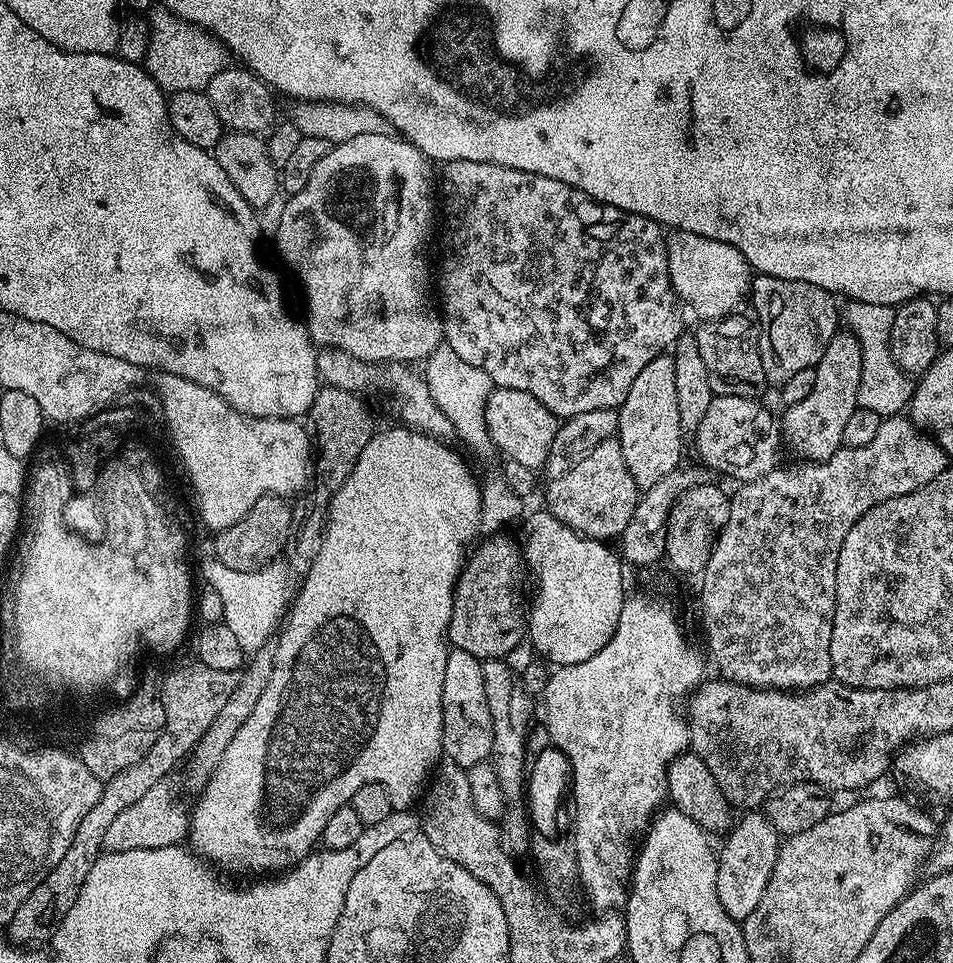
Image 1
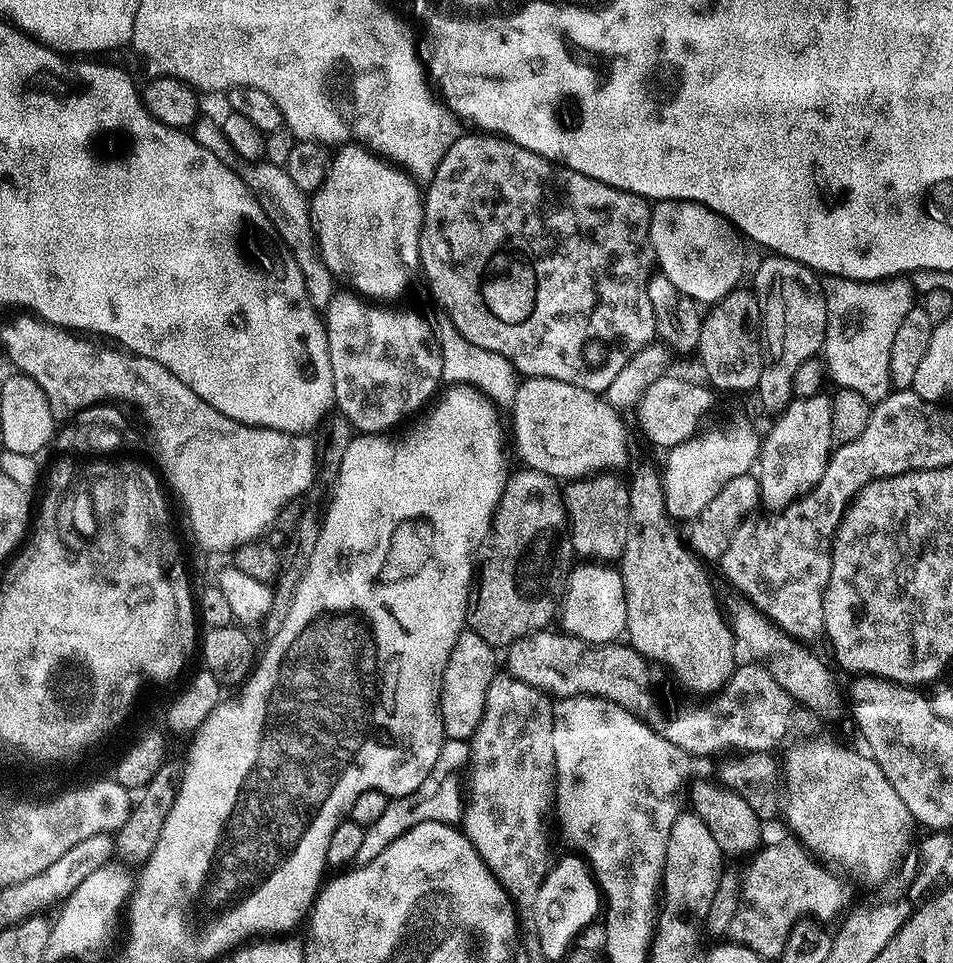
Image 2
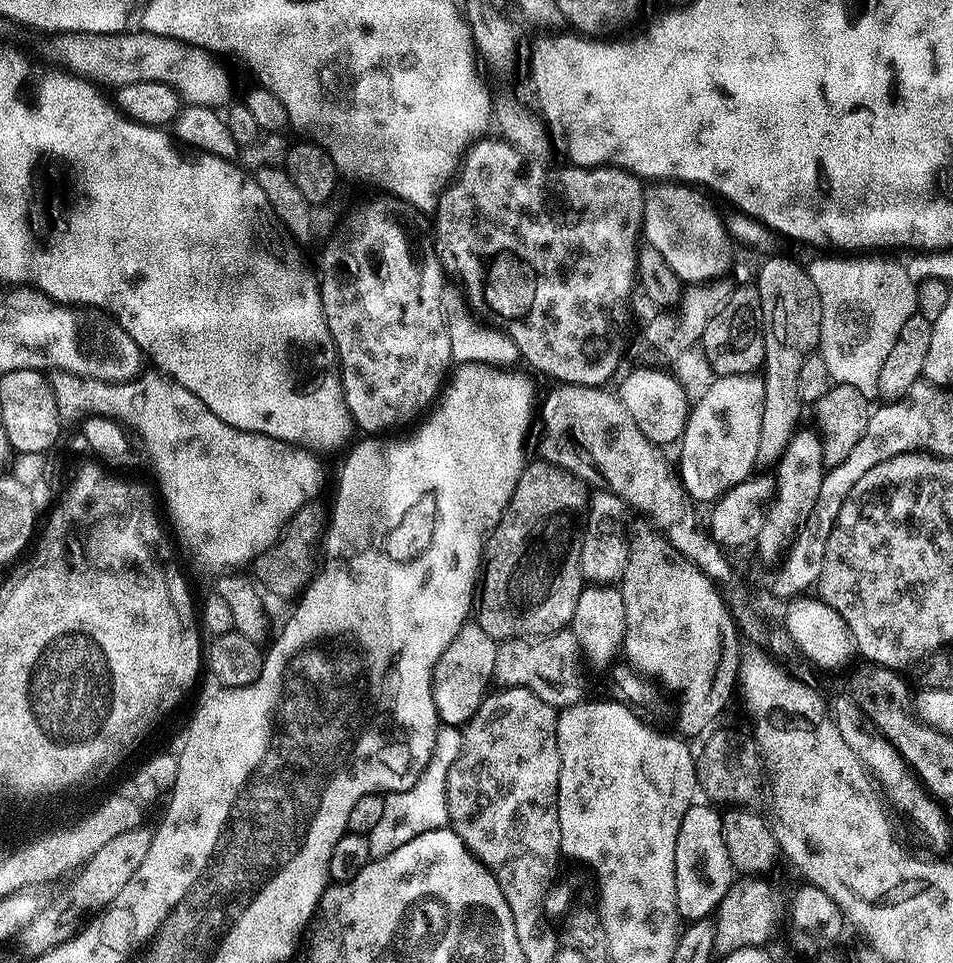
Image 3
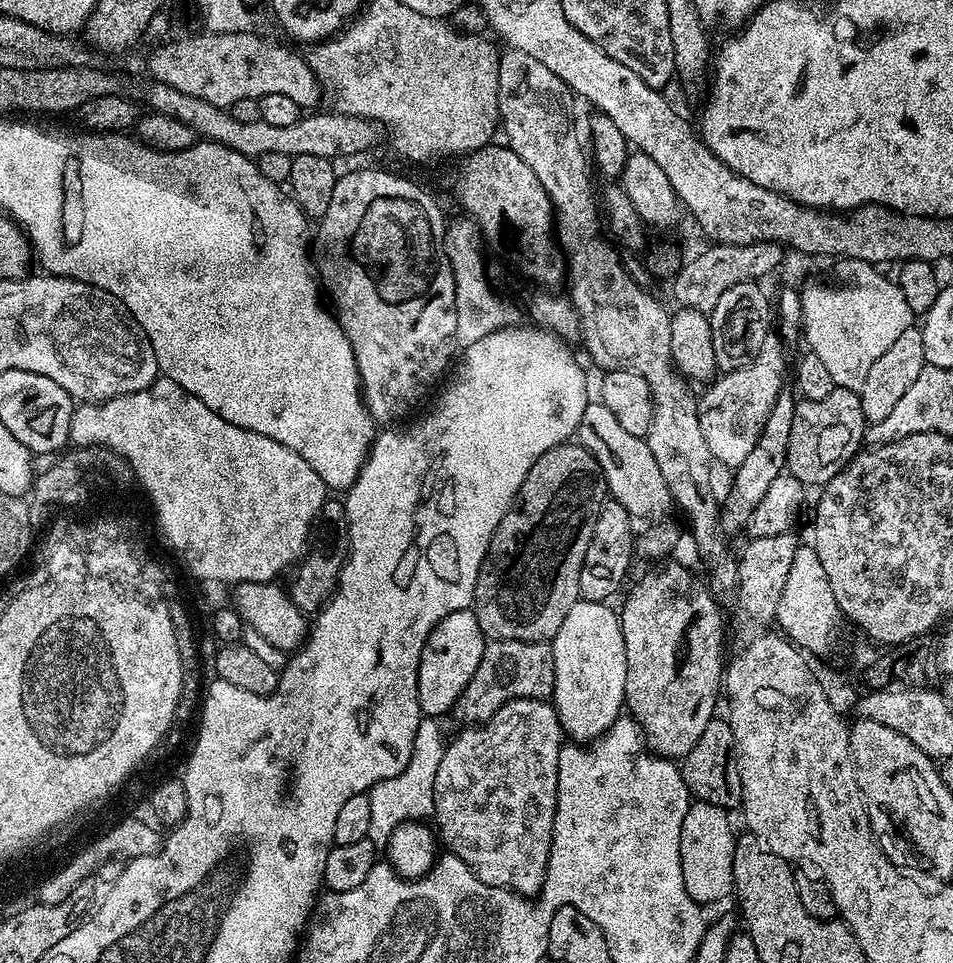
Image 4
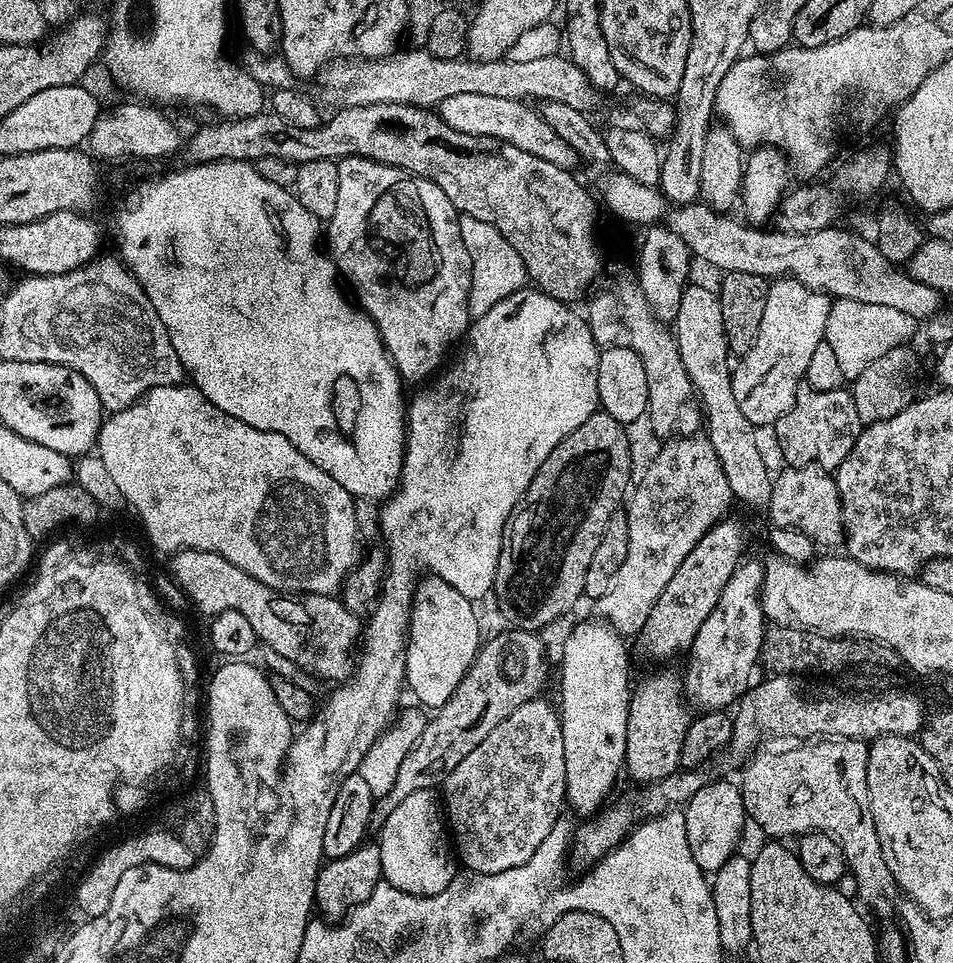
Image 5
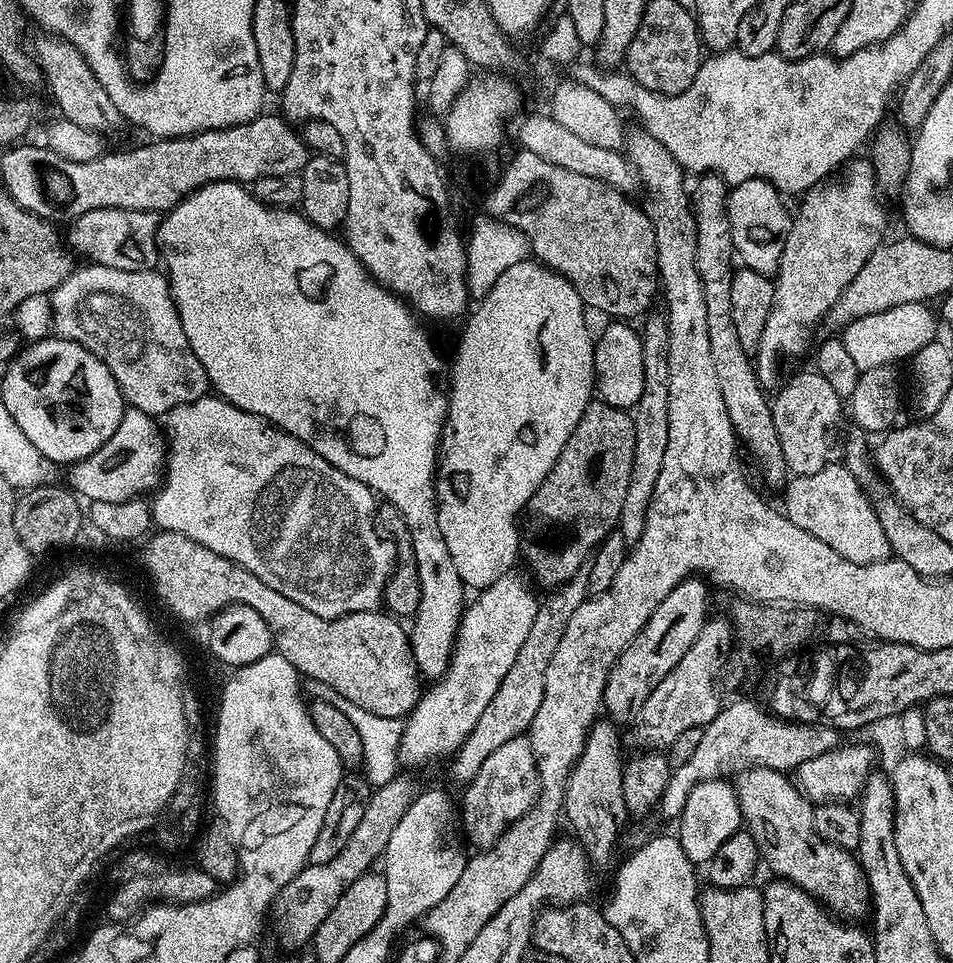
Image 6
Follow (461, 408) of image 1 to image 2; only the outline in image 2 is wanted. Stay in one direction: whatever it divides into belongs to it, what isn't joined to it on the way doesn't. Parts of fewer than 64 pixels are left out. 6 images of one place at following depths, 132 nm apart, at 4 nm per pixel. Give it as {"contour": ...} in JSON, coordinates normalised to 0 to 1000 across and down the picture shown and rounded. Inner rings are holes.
{"contour":[[[462,321],[455,324],[455,347],[458,359],[462,367],[463,396],[472,401],[487,400],[499,404],[522,423],[536,423],[544,393],[537,378],[533,374],[514,364],[497,360],[489,356],[481,347],[480,341],[468,325]]]}

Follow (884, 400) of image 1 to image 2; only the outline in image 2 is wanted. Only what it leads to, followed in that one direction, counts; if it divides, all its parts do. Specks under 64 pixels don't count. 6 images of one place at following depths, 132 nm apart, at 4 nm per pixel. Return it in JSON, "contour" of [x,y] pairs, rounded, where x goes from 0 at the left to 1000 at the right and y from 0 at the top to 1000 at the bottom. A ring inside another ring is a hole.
{"contour":[[[878,287],[864,288],[865,308],[867,309],[867,347],[865,348],[865,360],[863,373],[867,379],[868,389],[877,403],[896,405],[905,409],[912,420],[920,420],[925,413],[930,413],[937,406],[934,393],[934,363],[938,360],[938,346],[942,344],[942,337],[946,330],[955,326],[959,318],[957,312],[957,295],[953,289],[937,289],[927,296],[928,307],[923,307],[924,296],[908,291],[888,291]]]}

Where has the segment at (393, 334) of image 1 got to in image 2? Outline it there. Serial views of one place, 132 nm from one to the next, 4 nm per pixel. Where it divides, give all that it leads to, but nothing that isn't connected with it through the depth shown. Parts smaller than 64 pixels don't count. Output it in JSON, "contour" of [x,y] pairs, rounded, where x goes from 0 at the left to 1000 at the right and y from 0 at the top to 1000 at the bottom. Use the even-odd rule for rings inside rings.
{"contour":[[[373,147],[360,151],[349,161],[338,193],[325,204],[327,238],[341,276],[350,288],[366,291],[380,306],[387,307],[382,308],[387,313],[411,312],[422,306],[428,299],[428,278],[420,263],[420,245],[440,246],[445,234],[445,202],[442,192],[424,174],[383,151]]]}

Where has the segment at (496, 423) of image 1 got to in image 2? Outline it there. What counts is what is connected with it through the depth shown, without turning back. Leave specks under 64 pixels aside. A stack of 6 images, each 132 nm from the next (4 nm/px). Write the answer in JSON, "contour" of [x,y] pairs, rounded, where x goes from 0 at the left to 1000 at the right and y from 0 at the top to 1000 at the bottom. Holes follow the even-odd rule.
{"contour":[[[555,390],[547,394],[541,401],[541,408],[539,409],[538,417],[535,423],[537,429],[537,453],[541,456],[541,469],[547,474],[549,485],[559,486],[569,492],[579,495],[584,501],[595,501],[605,496],[612,496],[622,492],[635,490],[637,488],[651,488],[655,481],[659,478],[659,449],[655,445],[655,440],[652,431],[640,421],[635,414],[632,414],[626,408],[615,407],[604,401],[598,401],[596,397],[586,397],[583,393],[569,393],[568,390]]]}

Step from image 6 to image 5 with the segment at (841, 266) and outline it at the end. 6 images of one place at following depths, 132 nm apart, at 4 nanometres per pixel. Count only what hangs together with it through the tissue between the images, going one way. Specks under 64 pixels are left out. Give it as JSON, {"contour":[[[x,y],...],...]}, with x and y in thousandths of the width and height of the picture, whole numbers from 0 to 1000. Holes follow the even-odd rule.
{"contour":[[[814,289],[807,294],[804,322],[800,322],[800,339],[795,339],[795,351],[791,351],[791,359],[787,359],[785,367],[775,371],[773,378],[776,379],[772,378],[768,386],[771,416],[786,438],[792,442],[810,442],[817,432],[829,426],[835,405],[844,395],[846,380],[850,380],[850,368],[854,368],[854,362],[865,356],[867,334],[871,330],[874,315],[874,308],[868,303],[857,303],[834,289]]]}

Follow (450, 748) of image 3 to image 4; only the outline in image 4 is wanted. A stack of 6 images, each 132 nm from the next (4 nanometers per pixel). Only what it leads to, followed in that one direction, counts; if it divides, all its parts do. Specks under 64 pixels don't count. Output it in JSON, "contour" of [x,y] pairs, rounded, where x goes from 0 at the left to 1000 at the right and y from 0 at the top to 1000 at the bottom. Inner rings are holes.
{"contour":[[[442,747],[437,765],[432,772],[432,786],[428,794],[416,806],[391,814],[385,823],[388,829],[388,862],[386,871],[396,879],[406,877],[411,864],[424,853],[435,853],[453,843],[453,817],[460,804],[460,791],[464,791],[464,783],[468,776],[462,769],[462,756],[456,747]]]}

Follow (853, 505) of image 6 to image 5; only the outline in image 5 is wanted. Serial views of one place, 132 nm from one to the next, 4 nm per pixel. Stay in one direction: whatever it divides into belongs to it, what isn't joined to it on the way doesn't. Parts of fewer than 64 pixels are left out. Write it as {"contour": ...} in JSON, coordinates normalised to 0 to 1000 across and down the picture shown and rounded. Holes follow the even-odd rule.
{"contour":[[[855,484],[850,486],[824,485],[823,491],[810,501],[810,512],[804,534],[815,548],[834,548],[848,556],[856,567],[863,565],[885,566],[888,561],[886,550],[886,520],[879,513],[876,493],[872,489]]]}

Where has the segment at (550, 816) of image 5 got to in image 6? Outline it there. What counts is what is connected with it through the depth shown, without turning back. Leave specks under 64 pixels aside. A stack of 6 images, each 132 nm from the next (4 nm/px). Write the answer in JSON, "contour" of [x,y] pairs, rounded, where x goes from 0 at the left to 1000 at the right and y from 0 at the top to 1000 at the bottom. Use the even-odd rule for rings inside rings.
{"contour":[[[553,763],[540,764],[535,766],[535,771],[523,775],[523,779],[518,779],[518,783],[514,783],[514,787],[510,787],[510,791],[506,791],[506,800],[502,800],[502,804],[497,804],[497,808],[489,815],[486,822],[487,832],[482,832],[481,842],[485,864],[490,875],[492,877],[495,875],[496,882],[499,883],[516,881],[525,873],[532,860],[562,838],[562,830],[567,828],[567,809],[562,799],[562,788],[558,772],[554,768]]]}

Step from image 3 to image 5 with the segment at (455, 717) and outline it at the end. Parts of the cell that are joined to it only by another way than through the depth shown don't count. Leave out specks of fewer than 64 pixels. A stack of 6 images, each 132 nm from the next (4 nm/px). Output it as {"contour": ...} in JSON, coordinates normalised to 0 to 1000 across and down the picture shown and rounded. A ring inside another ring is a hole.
{"contour":[[[452,596],[446,597],[432,616],[424,705],[427,718],[432,718],[446,736],[456,737],[470,728],[506,672],[504,648],[495,631],[498,631],[496,624],[481,617],[481,613],[464,600]]]}

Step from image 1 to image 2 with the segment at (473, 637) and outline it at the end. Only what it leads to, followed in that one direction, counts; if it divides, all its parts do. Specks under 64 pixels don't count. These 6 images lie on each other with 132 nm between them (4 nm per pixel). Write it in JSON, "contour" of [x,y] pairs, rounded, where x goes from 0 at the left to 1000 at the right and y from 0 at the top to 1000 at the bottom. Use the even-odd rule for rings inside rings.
{"contour":[[[547,485],[546,490],[539,494],[534,493],[529,499],[529,508],[525,514],[525,520],[520,526],[520,533],[516,536],[516,550],[512,553],[511,562],[504,566],[502,570],[502,585],[497,590],[497,601],[491,613],[491,642],[490,651],[497,657],[502,658],[502,663],[506,663],[514,672],[522,675],[532,674],[541,668],[542,665],[558,660],[560,657],[574,653],[575,648],[584,643],[588,624],[594,615],[594,603],[596,595],[602,589],[602,574],[600,566],[594,560],[594,533],[592,522],[590,520],[590,511],[586,506],[584,499],[579,495],[569,492],[559,486]]]}

